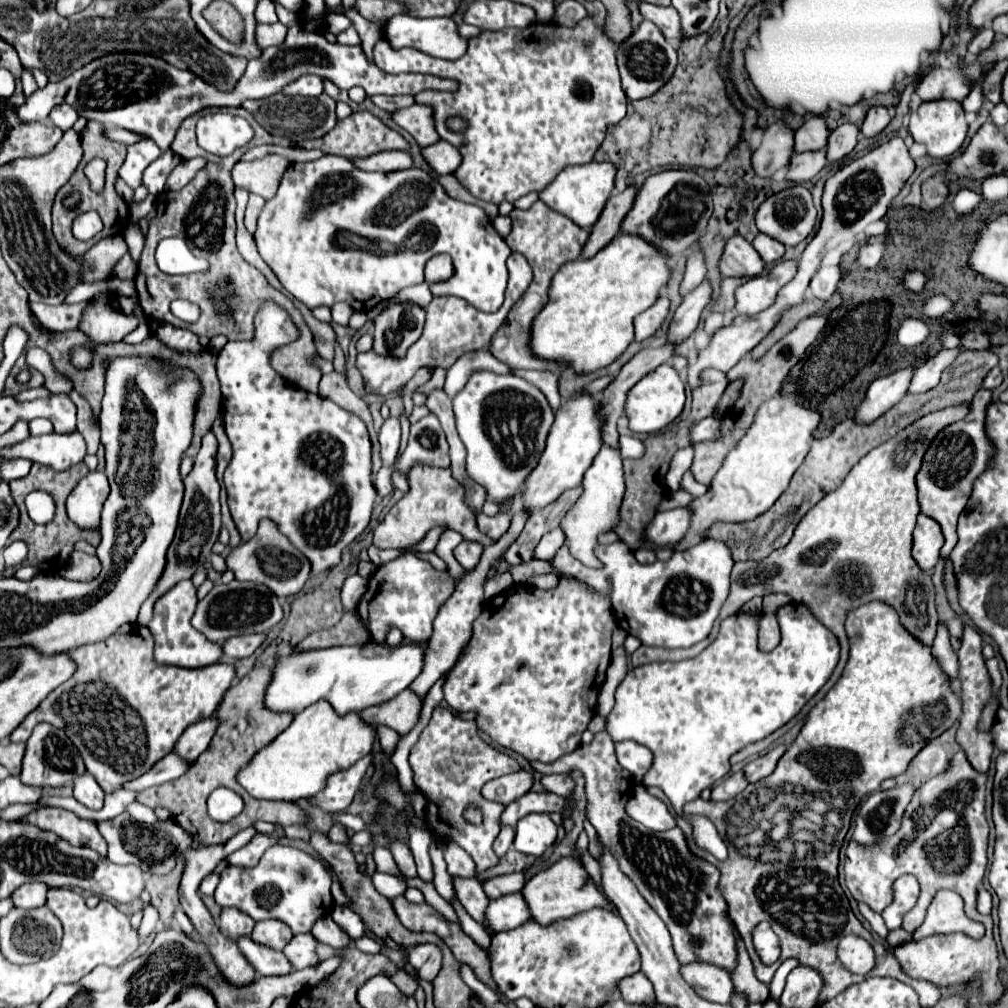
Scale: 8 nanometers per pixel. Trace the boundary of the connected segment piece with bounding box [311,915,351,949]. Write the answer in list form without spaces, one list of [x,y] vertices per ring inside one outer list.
[[[325,915],[325,917],[317,919],[311,933],[315,935],[315,939],[319,943],[325,943],[325,945],[329,945],[333,949],[341,949],[351,941],[349,935],[345,935],[345,931],[341,931],[341,927],[331,919],[331,915]]]

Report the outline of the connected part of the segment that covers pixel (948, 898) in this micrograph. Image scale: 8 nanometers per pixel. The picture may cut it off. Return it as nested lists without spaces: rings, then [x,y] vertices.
[[[939,891],[927,909],[927,917],[914,933],[913,941],[918,941],[935,933],[961,931],[973,939],[981,939],[985,933],[981,923],[971,921],[963,913],[963,899],[953,891]]]

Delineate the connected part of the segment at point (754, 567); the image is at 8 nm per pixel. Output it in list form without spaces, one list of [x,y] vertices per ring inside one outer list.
[[[967,405],[947,407],[911,423],[885,441],[885,445],[869,451],[849,471],[839,489],[827,493],[813,509],[809,509],[785,547],[775,549],[763,561],[735,563],[729,597],[717,621],[735,615],[753,597],[785,593],[795,601],[793,593],[799,597],[801,591],[801,603],[807,605],[815,619],[829,627],[841,643],[841,657],[825,691],[841,677],[847,663],[845,617],[851,609],[869,601],[891,605],[903,627],[907,627],[923,645],[931,645],[937,629],[935,589],[931,577],[923,573],[911,557],[911,533],[919,515],[915,475],[929,449],[929,441],[933,441],[943,427],[963,419],[967,411]]]

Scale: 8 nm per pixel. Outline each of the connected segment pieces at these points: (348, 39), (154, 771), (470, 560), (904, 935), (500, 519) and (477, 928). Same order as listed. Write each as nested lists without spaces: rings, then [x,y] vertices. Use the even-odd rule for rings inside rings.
[[[353,27],[341,32],[336,37],[337,42],[345,45],[358,45],[361,43],[359,35]]]
[[[169,753],[169,755],[165,755],[161,761],[157,761],[145,775],[141,775],[141,777],[137,777],[137,779],[133,779],[133,781],[127,781],[127,783],[125,783],[125,789],[143,791],[143,789],[147,789],[147,787],[173,781],[173,779],[181,777],[187,769],[189,769],[189,763],[185,763],[181,757]]]
[[[461,541],[461,543],[455,547],[455,551],[453,551],[455,559],[457,559],[465,569],[473,569],[473,567],[479,563],[481,553],[483,553],[483,545],[481,545],[481,543],[475,543],[475,541]]]
[[[893,929],[893,931],[889,931],[889,935],[887,935],[887,943],[889,943],[891,947],[897,947],[897,945],[907,943],[907,941],[911,941],[911,933],[907,933],[907,931],[903,931],[903,929]]]
[[[505,511],[497,513],[495,517],[487,517],[485,513],[477,515],[477,527],[479,527],[479,531],[481,531],[483,535],[491,537],[493,541],[499,539],[499,537],[509,529],[509,523],[511,523],[511,517],[509,517]]]
[[[451,899],[451,907],[455,909],[455,913],[457,913],[457,919],[459,919],[459,923],[461,923],[461,927],[463,927],[463,931],[465,933],[469,933],[473,939],[475,939],[475,943],[479,943],[485,951],[487,951],[487,947],[489,947],[489,941],[491,941],[491,937],[487,935],[487,931],[465,911],[465,907],[457,901],[457,899]]]

